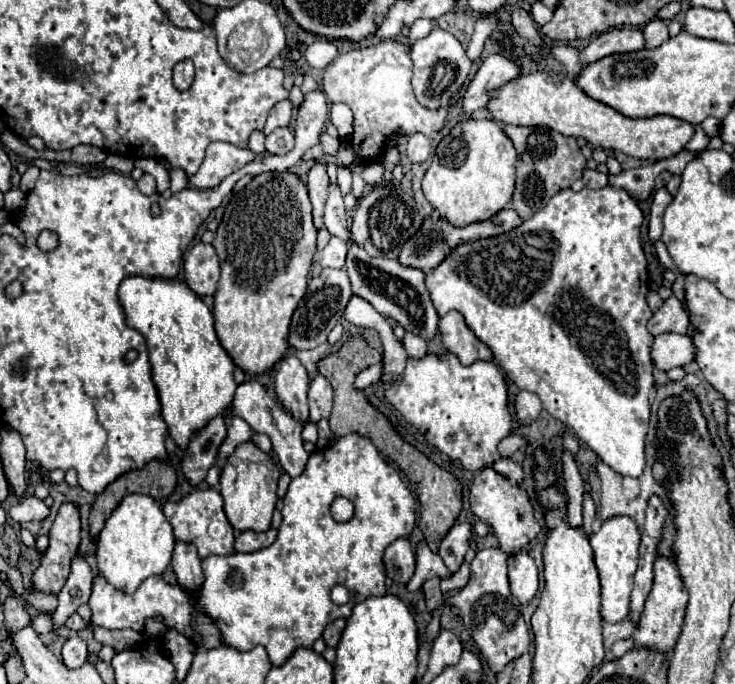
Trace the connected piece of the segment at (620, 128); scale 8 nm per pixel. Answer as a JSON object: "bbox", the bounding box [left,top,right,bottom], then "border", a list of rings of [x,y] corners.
{"bbox":[485,70,695,160],"border":[[[535,70],[529,74],[521,74],[519,78],[503,84],[501,88],[491,92],[489,104],[485,110],[503,124],[517,126],[547,126],[565,136],[585,138],[595,148],[603,150],[619,150],[639,160],[663,160],[679,154],[685,144],[693,138],[695,126],[673,118],[673,116],[651,116],[651,118],[627,118],[621,112],[593,100],[577,88],[573,80],[565,74]]]}

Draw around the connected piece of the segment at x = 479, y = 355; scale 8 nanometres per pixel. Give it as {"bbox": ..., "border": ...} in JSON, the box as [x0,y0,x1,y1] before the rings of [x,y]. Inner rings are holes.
{"bbox":[439,310,493,364],"border":[[[451,310],[439,318],[439,334],[443,346],[453,352],[461,364],[473,364],[475,360],[493,360],[489,346],[473,334],[457,310]]]}

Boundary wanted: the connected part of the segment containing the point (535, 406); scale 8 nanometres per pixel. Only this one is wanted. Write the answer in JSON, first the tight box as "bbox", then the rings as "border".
{"bbox":[515,390,541,426],"border":[[[521,390],[517,396],[515,396],[515,412],[517,412],[517,422],[519,424],[525,424],[529,426],[541,412],[541,400],[537,394],[533,392],[527,392],[527,390]]]}

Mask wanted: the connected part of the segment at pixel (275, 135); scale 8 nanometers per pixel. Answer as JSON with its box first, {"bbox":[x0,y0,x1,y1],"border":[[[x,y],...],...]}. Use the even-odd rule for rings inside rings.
{"bbox":[265,128,295,154],"border":[[[277,128],[265,138],[265,148],[269,154],[287,154],[295,144],[295,138],[289,128]]]}

